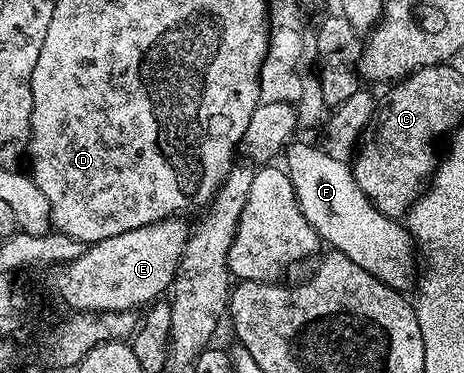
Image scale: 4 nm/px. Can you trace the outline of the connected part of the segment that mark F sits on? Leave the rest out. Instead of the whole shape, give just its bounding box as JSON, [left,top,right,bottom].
[286,141,418,290]

